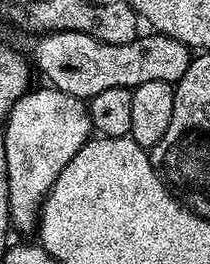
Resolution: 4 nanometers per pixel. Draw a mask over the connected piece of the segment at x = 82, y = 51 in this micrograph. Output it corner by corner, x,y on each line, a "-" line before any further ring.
76,30
47,32
37,37
32,64
50,79
47,81
53,87
87,102
103,90
112,90
112,86
133,90
153,80
177,84
180,78
184,78
184,70
188,70
192,59
191,49
171,36
149,35
140,34
127,44
113,44
100,42
92,38
92,34

